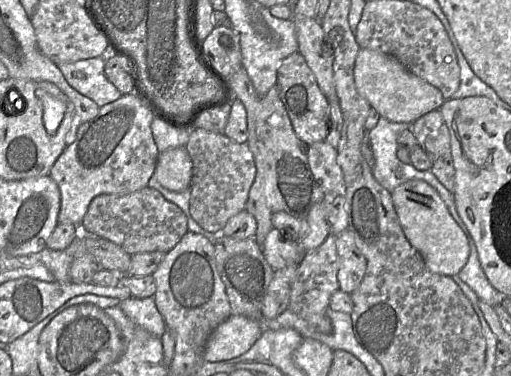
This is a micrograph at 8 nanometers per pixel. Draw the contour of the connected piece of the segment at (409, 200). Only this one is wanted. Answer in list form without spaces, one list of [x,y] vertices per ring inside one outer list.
[[[409,180],[391,192],[402,230],[432,273],[455,276],[468,261],[470,246],[437,191],[423,180]]]

